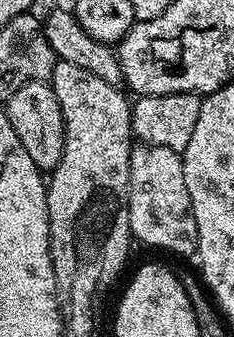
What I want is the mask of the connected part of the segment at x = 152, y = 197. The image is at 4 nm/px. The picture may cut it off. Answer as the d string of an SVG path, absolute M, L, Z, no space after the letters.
M133 144L130 155L130 183L128 184L128 214L130 231L137 242L165 249L168 253L195 254L198 227L190 207L190 191L186 191L184 157L170 151L170 147Z

